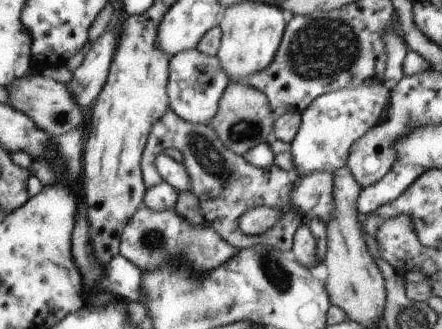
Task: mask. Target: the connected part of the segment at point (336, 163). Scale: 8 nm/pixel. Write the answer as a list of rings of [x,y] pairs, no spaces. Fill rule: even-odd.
[[[383,83],[361,85],[357,89],[339,89],[317,97],[303,113],[295,139],[289,145],[293,157],[293,171],[301,179],[317,171],[335,173],[347,165],[351,143],[361,139],[371,127],[377,125],[381,113],[389,105],[391,91]]]

